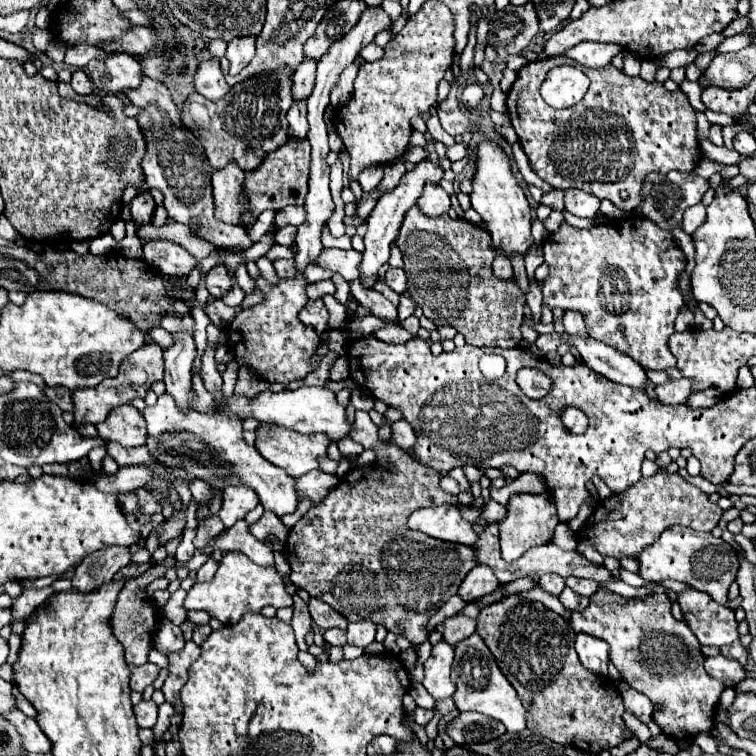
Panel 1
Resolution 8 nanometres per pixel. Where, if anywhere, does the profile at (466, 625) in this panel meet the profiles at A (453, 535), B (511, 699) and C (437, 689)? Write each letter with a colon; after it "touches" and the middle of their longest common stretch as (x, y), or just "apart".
A: apart
B: touches (464, 638)
C: touches (447, 642)

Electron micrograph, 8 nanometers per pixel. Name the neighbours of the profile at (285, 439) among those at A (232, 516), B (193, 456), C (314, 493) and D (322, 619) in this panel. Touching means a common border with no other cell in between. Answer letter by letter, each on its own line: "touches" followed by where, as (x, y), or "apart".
A: apart
B: touches (273, 463)
C: touches (308, 472)
D: apart

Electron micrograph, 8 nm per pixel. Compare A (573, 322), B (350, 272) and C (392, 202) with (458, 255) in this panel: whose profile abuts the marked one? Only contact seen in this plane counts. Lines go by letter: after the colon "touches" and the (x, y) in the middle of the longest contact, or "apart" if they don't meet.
A: apart
B: apart
C: touches (402, 219)

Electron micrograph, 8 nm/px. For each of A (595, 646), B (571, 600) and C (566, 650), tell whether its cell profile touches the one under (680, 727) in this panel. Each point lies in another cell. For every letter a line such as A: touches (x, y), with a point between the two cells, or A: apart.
A: touches (600, 639)
B: touches (584, 608)
C: touches (570, 626)

